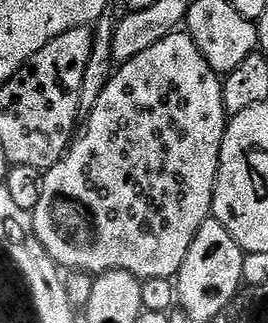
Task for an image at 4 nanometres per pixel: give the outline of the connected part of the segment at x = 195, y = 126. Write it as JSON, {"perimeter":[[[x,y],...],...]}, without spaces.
{"perimeter":[[[184,30],[170,33],[166,38],[162,38],[162,42],[154,42],[150,50],[142,50],[138,58],[123,61],[113,71],[106,90],[102,90],[102,98],[98,98],[98,106],[94,106],[94,110],[87,113],[78,138],[73,139],[63,158],[43,173],[41,198],[38,199],[36,208],[30,213],[34,230],[38,234],[38,242],[42,242],[50,258],[56,261],[61,269],[89,274],[129,272],[139,276],[141,281],[154,278],[172,280],[180,273],[182,262],[186,262],[186,254],[190,254],[190,246],[198,230],[202,230],[202,222],[209,220],[212,214],[214,186],[218,178],[218,166],[222,154],[222,138],[230,119],[222,102],[223,93],[224,86],[221,77],[208,65],[206,58],[202,58],[198,46]]]}

